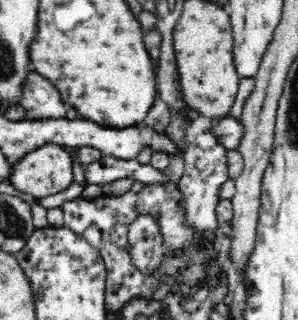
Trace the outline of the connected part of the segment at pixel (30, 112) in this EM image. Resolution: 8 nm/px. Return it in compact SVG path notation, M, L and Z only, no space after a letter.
M37 74L27 78L26 90L21 106L25 109L25 119L62 119L67 116L67 104L61 92L47 80Z

